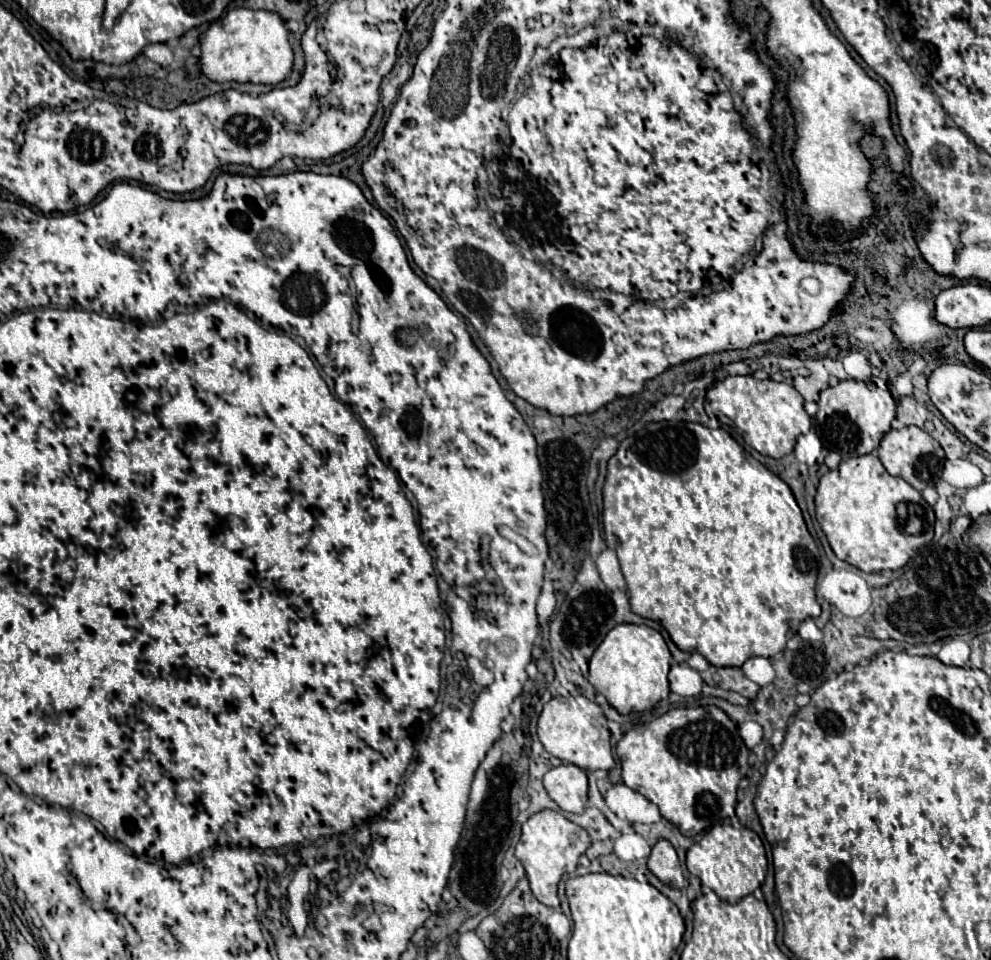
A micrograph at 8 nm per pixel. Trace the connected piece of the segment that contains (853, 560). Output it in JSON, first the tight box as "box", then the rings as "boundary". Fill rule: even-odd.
{"box":[816,454,934,572],"boundary":[[[872,454],[848,458],[820,478],[816,518],[834,554],[862,572],[898,570],[934,536],[930,504],[908,482],[890,476]]]}

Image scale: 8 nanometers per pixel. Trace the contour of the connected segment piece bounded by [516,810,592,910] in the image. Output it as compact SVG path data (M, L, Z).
M542 810L542 812L530 816L528 822L522 824L522 838L516 844L516 858L526 868L530 888L542 904L546 904L554 910L560 908L558 882L560 882L562 874L566 872L566 848L570 848L570 846L588 848L592 844L590 840L592 838L588 836L588 832L582 826L570 822L568 818L562 816L562 812L556 812L556 810Z

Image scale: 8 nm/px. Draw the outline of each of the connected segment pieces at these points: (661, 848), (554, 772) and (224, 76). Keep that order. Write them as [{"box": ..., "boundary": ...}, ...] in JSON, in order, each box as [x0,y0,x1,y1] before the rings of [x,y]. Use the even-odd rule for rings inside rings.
[{"box":[648,840,688,888],"boundary":[[[668,840],[656,842],[656,846],[652,848],[652,854],[648,858],[648,868],[658,880],[662,880],[664,884],[668,884],[672,888],[684,888],[688,884],[682,874],[678,854]]]},{"box":[544,764,588,812],"boundary":[[[560,764],[552,768],[544,776],[544,788],[564,812],[584,812],[588,802],[588,778],[582,768],[574,764]]]},{"box":[200,8,294,84],"boundary":[[[234,8],[200,34],[200,70],[212,82],[280,84],[292,70],[294,52],[280,16],[266,10]]]}]

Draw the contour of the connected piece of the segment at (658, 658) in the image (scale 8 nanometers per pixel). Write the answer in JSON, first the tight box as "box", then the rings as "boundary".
{"box":[590,624,670,714],"boundary":[[[620,624],[614,626],[602,644],[596,648],[596,652],[590,658],[590,684],[596,688],[598,694],[606,696],[606,700],[620,712],[620,714],[630,714],[630,712],[644,712],[650,710],[656,702],[668,698],[670,688],[668,688],[668,668],[670,668],[670,650],[662,638],[662,634],[650,626],[638,626],[638,624]]]}

